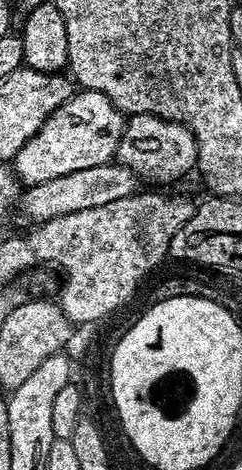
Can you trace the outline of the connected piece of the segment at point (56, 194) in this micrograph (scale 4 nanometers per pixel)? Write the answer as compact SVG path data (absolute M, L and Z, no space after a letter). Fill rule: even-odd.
M113 160L106 164L98 164L94 168L82 168L78 172L70 172L70 176L58 176L58 180L46 180L46 184L27 187L22 194L24 214L33 218L33 223L49 222L63 214L78 212L82 208L98 208L98 204L111 204L114 200L122 200L126 196L137 193L138 179L130 172L130 168L121 166Z

